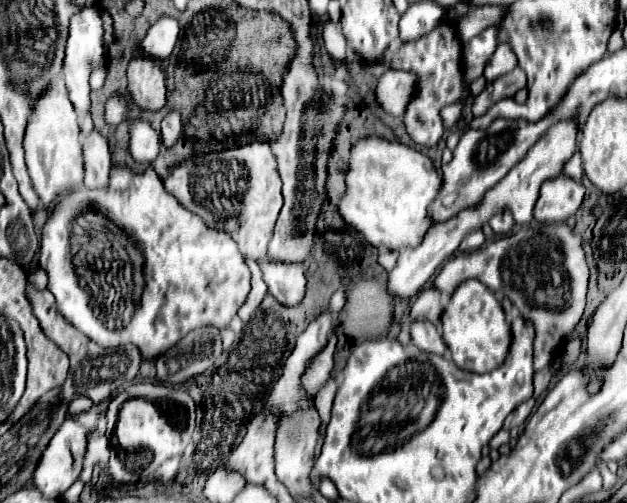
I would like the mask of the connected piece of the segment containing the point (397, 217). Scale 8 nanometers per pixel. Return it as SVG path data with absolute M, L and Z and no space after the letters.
M376 136L356 140L356 144L350 150L350 160L346 166L344 182L346 182L346 192L338 200L338 214L342 216L342 220L346 220L350 228L360 232L364 240L370 242L372 246L376 248L386 246L390 250L400 250L404 246L416 246L424 238L424 232L432 224L428 218L428 206L436 198L440 184L442 184L430 158L426 158L424 154L408 146L402 146L398 142L388 142Z

